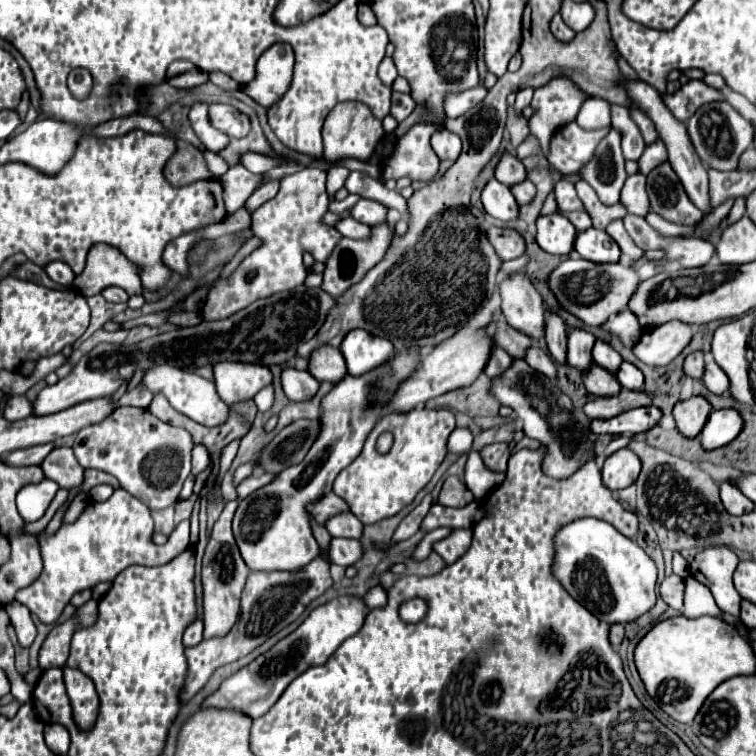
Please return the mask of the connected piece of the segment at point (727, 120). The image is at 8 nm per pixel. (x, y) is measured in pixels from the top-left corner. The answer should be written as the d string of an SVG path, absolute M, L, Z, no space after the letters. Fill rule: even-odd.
M713 101L699 107L699 111L695 111L695 115L687 121L687 133L699 159L709 169L717 171L735 171L739 165L739 155L743 155L743 151L747 151L747 147L753 145L755 137L753 125L747 119L743 119L743 115L737 109L733 109L727 101Z

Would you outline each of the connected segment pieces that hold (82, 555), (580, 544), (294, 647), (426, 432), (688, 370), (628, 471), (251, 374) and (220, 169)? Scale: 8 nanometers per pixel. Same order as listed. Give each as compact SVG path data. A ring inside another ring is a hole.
M117 489L103 503L89 499L83 513L73 523L63 523L57 533L39 533L37 543L43 559L43 571L29 587L23 587L15 595L15 601L29 607L29 611L35 613L43 623L55 623L77 591L91 589L101 581L113 581L123 569L131 565L167 565L189 547L189 521L185 521L185 547L153 545L149 541L149 527L135 523L135 519L139 519L135 513L143 511L147 511L147 505L143 505L131 493Z
M577 519L555 537L557 557L553 575L561 581L565 591L587 607L599 621L631 623L645 615L657 603L657 567L647 553L633 541L621 535L613 525L601 519Z
M337 597L315 607L293 633L289 633L287 637L277 641L267 653L259 655L249 665L227 677L217 687L217 691L205 697L201 709L215 707L215 709L243 711L243 715L251 719L265 715L295 677L299 677L309 667L325 665L327 659L337 651L337 647L363 627L367 613L369 607L361 597Z
M411 409L403 415L385 415L367 437L361 455L337 475L333 491L345 499L351 513L363 525L379 523L397 515L431 481L447 455L447 439L453 429L455 415L447 409ZM383 431L391 431L395 437L387 455L375 451L375 441Z
M695 351L691 355L685 357L685 363L683 363L683 373L687 377L693 377L693 379L701 379L703 377L703 353L701 351Z
M619 449L607 457L603 465L603 483L605 487L625 489L637 481L641 473L641 461L631 449Z
M215 363L213 377L219 397L229 407L253 399L257 391L273 381L271 371L257 363Z
M205 151L205 161L207 161L207 165L209 165L209 169L211 169L211 173L213 173L215 177L221 177L221 175L227 173L227 169L229 169L229 165L227 165L217 153Z

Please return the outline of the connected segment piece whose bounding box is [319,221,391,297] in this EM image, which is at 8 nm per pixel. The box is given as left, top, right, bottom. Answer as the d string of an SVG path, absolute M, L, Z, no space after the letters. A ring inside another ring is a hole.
M387 221L377 223L371 227L371 235L367 239L339 239L335 245L335 251L329 255L325 261L325 271L323 271L323 283L319 285L321 291L329 291L329 295L339 297L343 291L347 291L351 285L359 283L363 275L383 259L387 247L391 243L391 227Z

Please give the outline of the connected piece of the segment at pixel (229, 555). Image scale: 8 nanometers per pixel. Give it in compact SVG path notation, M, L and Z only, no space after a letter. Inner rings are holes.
M227 501L221 517L217 519L217 523L213 525L213 533L209 537L207 543L207 551L203 557L203 591L205 591L205 599L203 599L203 609L205 609L205 639L217 637L217 635L225 635L237 621L239 617L239 597L241 591L245 587L245 579L249 575L247 565L243 563L239 549L235 545L233 533L231 533L231 521L233 521L233 513L237 509L237 501Z

